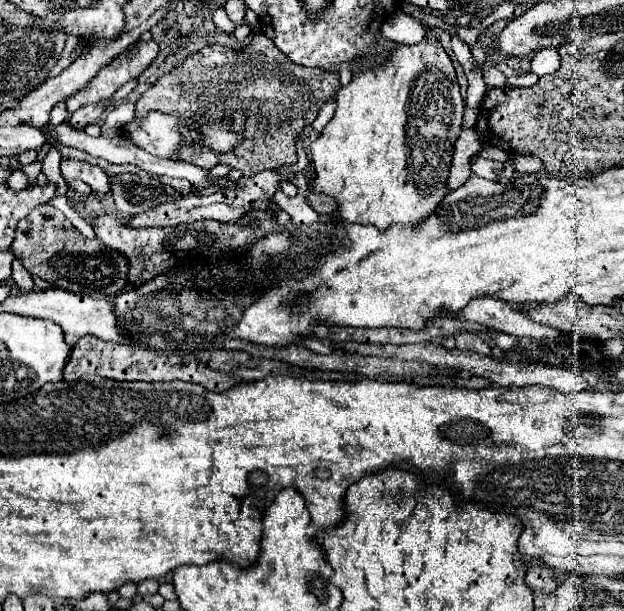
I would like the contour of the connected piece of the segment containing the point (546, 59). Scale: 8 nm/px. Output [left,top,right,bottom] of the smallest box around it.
[531,47,559,77]

